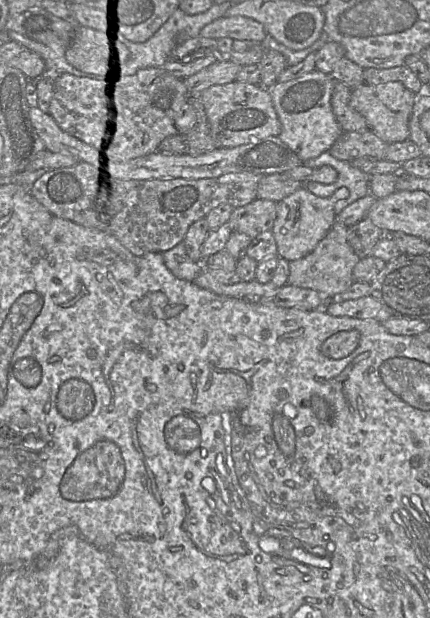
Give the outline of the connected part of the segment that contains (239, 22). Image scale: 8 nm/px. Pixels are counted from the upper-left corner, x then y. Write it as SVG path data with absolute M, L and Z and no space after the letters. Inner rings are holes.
M222 16L205 25L200 34L205 38L220 39L224 37L233 40L252 40L261 43L267 33L258 21L244 16Z

